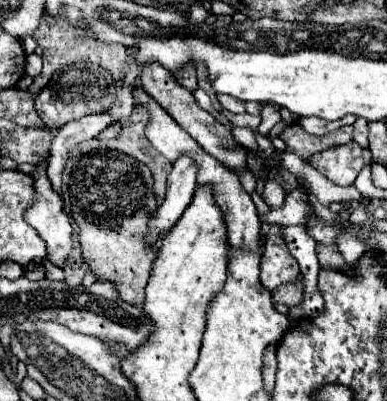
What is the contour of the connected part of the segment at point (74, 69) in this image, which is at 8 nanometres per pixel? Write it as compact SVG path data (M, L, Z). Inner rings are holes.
M74 62L70 66L60 68L50 78L50 82L36 96L34 104L36 104L36 112L42 118L42 122L50 130L58 130L70 120L76 120L88 114L108 112L112 106L114 94L116 94L116 82L112 80L112 74L106 68L92 64L92 62Z

